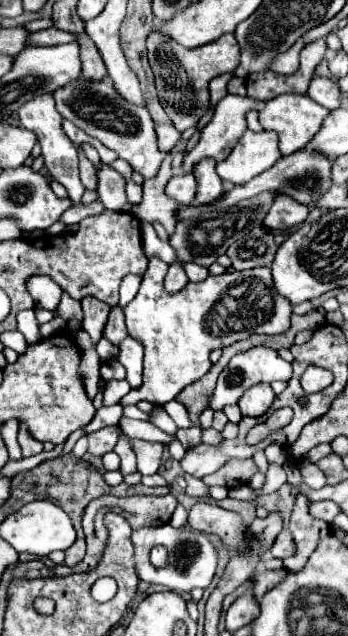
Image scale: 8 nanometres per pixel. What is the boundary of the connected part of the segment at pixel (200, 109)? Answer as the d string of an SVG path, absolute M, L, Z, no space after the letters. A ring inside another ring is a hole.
M153 28L151 34L147 36L147 50L149 50L149 64L155 72L155 84L161 106L165 108L173 126L179 132L195 126L199 118L207 112L209 80L223 72L233 72L235 66L239 64L239 46L233 34L223 34L219 40L209 42L205 46L197 46L193 50L177 44L169 36L163 36L157 28Z

